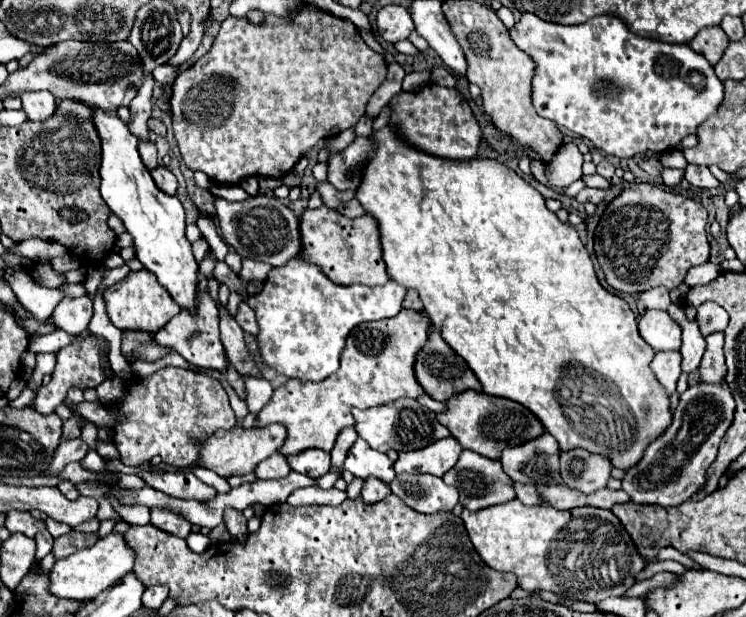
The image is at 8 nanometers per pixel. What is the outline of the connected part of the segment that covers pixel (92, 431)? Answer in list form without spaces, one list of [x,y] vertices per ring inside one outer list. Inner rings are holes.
[[[87,421],[85,426],[81,429],[81,438],[94,450],[96,449],[97,433],[96,425],[90,421]]]

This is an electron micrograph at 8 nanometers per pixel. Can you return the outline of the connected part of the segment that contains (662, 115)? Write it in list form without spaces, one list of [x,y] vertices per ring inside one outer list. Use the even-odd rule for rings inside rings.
[[[523,11],[521,13],[521,19],[513,25],[513,29],[509,29],[511,33],[511,39],[515,41],[515,45],[519,49],[523,49],[533,61],[535,61],[535,75],[533,75],[533,93],[531,93],[531,101],[535,103],[535,111],[545,117],[545,119],[551,119],[555,121],[557,125],[563,125],[567,127],[569,131],[589,139],[595,147],[603,149],[605,153],[609,155],[615,155],[615,157],[633,157],[635,153],[639,151],[667,151],[667,149],[673,149],[681,143],[683,137],[691,135],[691,133],[697,133],[699,125],[705,123],[711,115],[715,115],[719,111],[719,105],[723,103],[725,99],[725,87],[723,87],[723,81],[715,75],[715,69],[713,65],[699,53],[695,53],[689,45],[669,45],[665,41],[651,41],[651,39],[645,39],[645,37],[639,37],[635,35],[623,19],[615,17],[615,15],[599,15],[587,23],[581,23],[579,27],[567,27],[567,25],[559,25],[559,23],[547,23],[543,19],[539,19],[537,15],[529,13],[529,11]]]

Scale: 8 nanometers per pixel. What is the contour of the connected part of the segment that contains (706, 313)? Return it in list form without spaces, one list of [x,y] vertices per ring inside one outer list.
[[[703,303],[697,309],[697,325],[703,333],[703,337],[717,333],[717,331],[725,331],[729,321],[729,315],[723,307],[719,307],[717,303]]]

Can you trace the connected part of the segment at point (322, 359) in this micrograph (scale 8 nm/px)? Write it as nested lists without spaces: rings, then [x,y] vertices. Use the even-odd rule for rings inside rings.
[[[295,257],[287,265],[271,269],[265,287],[247,299],[259,323],[261,361],[289,379],[323,381],[339,369],[339,357],[351,329],[365,321],[395,317],[405,293],[407,289],[395,281],[381,287],[337,285],[319,271],[319,265]]]

